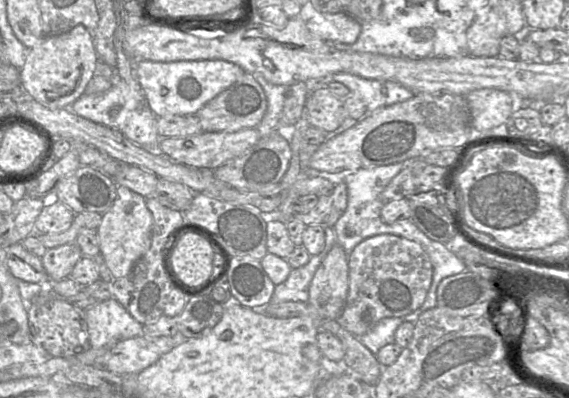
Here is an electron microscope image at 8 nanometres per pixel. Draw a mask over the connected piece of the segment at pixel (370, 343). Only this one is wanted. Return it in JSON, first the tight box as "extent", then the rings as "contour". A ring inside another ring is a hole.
{"extent":[360,310,421,354],"contour":[[[421,310],[414,311],[401,317],[389,317],[376,323],[364,336],[360,337],[361,343],[372,353],[377,354],[385,345],[393,343],[398,327],[404,322],[415,323],[421,315]]]}

